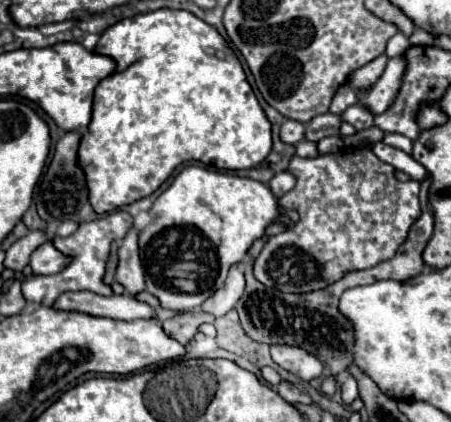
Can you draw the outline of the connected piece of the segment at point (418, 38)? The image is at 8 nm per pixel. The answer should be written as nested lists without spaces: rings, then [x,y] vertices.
[[[414,29],[414,33],[410,35],[410,45],[432,45],[434,37],[422,29]]]

